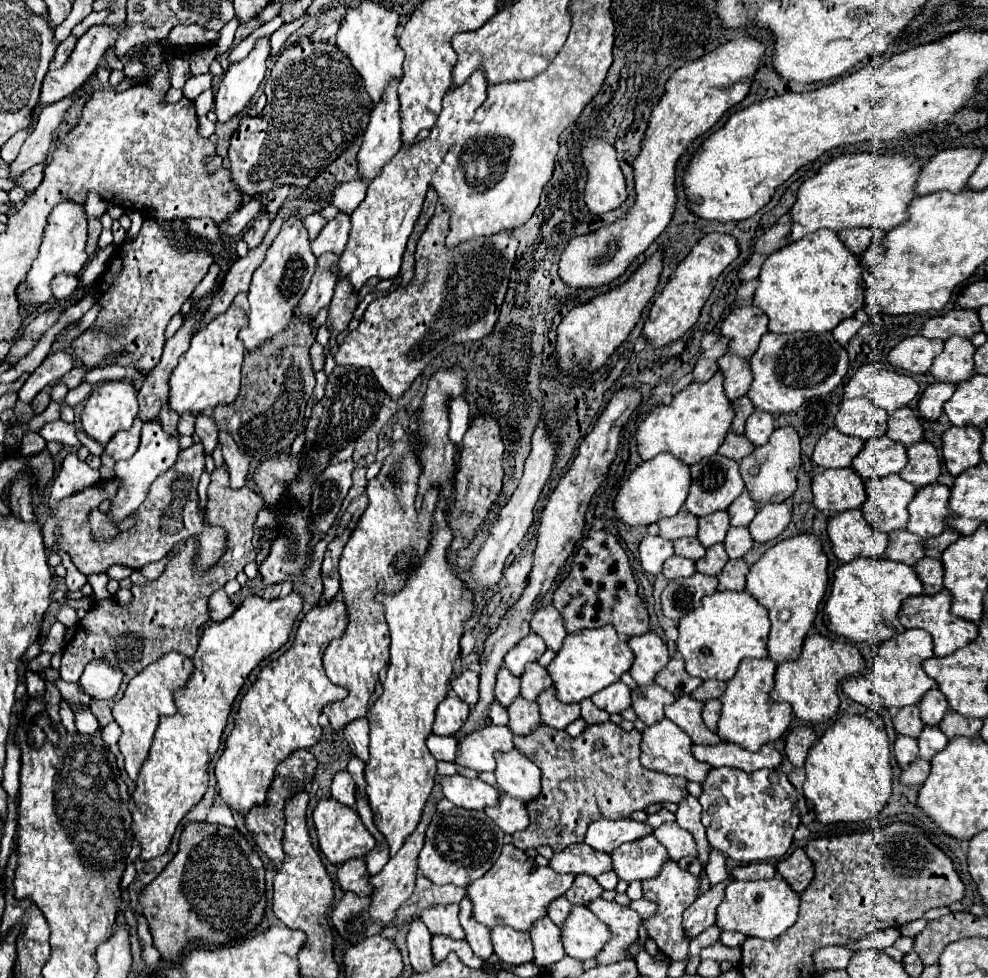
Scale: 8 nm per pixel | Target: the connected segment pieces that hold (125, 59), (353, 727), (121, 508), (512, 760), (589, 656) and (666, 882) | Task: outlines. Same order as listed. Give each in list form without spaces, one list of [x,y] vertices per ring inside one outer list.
[[[119,56],[119,60],[123,62],[123,72],[125,72],[125,76],[131,76],[131,78],[135,78],[135,76],[139,76],[139,74],[143,74],[145,72],[145,66],[141,64],[141,62],[135,62],[135,60],[131,60],[131,56]]]
[[[365,718],[361,720],[353,720],[353,724],[347,724],[347,728],[343,728],[343,736],[345,740],[351,744],[351,750],[355,756],[359,756],[363,762],[367,762],[369,758],[369,722]]]
[[[149,420],[143,424],[141,444],[137,452],[129,460],[117,462],[115,466],[115,476],[123,478],[123,486],[119,488],[119,494],[111,504],[111,514],[119,514],[119,522],[139,508],[139,504],[147,498],[151,482],[177,462],[177,454],[179,454],[179,434],[167,434],[161,426],[161,420]]]
[[[519,750],[495,752],[497,788],[523,802],[533,800],[541,792],[541,770]]]
[[[603,626],[595,630],[583,630],[567,634],[561,650],[555,654],[553,662],[547,666],[547,672],[555,686],[555,696],[561,702],[581,702],[591,698],[595,692],[617,682],[633,664],[633,652],[627,646],[627,640],[621,638],[615,628]]]
[[[667,860],[667,864],[663,864],[663,872],[659,872],[659,876],[655,876],[655,880],[643,880],[641,884],[643,884],[643,898],[647,898],[659,906],[657,914],[651,916],[645,924],[649,938],[653,938],[657,942],[657,948],[661,952],[665,952],[671,960],[685,962],[687,954],[689,954],[689,938],[685,936],[685,932],[681,928],[681,916],[699,896],[699,892],[697,892],[699,880],[695,876],[691,876],[687,870],[681,870],[677,866],[677,862]]]

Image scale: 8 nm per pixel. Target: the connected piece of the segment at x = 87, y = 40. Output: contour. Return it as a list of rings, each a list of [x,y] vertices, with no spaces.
[[[105,24],[91,26],[91,28],[77,40],[77,46],[75,46],[75,50],[71,52],[67,64],[65,64],[63,68],[59,68],[59,70],[49,70],[49,72],[47,72],[47,80],[43,80],[43,88],[41,88],[41,94],[39,94],[39,106],[43,106],[43,104],[53,104],[55,100],[63,100],[63,98],[71,96],[75,90],[79,90],[81,84],[87,82],[89,76],[95,72],[99,60],[103,58],[103,52],[105,52],[107,48],[113,48],[111,44],[117,42],[117,36],[123,32],[123,28],[125,28],[125,24],[121,24],[117,30],[111,30],[111,28],[105,26]]]

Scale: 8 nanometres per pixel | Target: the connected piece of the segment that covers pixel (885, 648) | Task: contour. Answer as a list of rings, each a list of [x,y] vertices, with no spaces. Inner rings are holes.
[[[905,630],[903,634],[883,642],[873,658],[873,668],[863,674],[863,676],[851,676],[843,682],[843,692],[871,708],[871,710],[879,710],[879,708],[903,708],[909,704],[919,704],[921,698],[925,696],[927,690],[937,688],[935,680],[931,680],[925,672],[923,672],[923,660],[933,656],[933,640],[927,632],[923,630]]]

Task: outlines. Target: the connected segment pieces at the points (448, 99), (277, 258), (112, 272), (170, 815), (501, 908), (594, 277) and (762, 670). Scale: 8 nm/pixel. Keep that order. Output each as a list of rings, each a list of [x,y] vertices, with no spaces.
[[[473,72],[465,84],[447,92],[443,98],[443,110],[429,136],[415,144],[403,144],[389,164],[383,166],[379,176],[371,180],[365,200],[351,214],[353,228],[339,260],[341,278],[349,278],[355,290],[359,290],[369,278],[395,278],[399,274],[405,244],[421,214],[431,174],[441,166],[451,144],[455,144],[457,124],[467,118],[471,120],[475,110],[483,104],[485,90],[487,80],[483,80],[483,72]]]
[[[289,218],[283,222],[281,232],[273,240],[273,244],[267,250],[267,256],[263,264],[255,270],[251,286],[249,286],[249,322],[239,332],[239,338],[245,346],[245,350],[255,350],[267,340],[271,340],[275,334],[283,332],[295,312],[295,306],[303,298],[311,276],[315,272],[315,256],[311,252],[307,230],[303,226],[303,220]]]
[[[147,216],[137,238],[115,246],[105,272],[93,286],[95,302],[101,306],[101,312],[97,320],[71,342],[71,354],[89,370],[103,366],[107,356],[117,354],[113,364],[133,366],[143,374],[151,372],[151,368],[161,360],[165,344],[163,334],[171,316],[181,310],[181,304],[203,280],[211,262],[213,254],[207,246],[199,246],[189,252],[173,248],[159,220]]]
[[[291,592],[277,600],[247,596],[227,620],[203,630],[199,650],[193,657],[191,680],[187,682],[187,688],[175,694],[179,712],[159,720],[151,752],[143,762],[139,780],[135,780],[133,802],[137,804],[137,810],[131,814],[131,830],[141,846],[141,860],[153,860],[165,854],[177,824],[203,798],[209,784],[207,766],[219,750],[231,702],[239,694],[249,672],[287,642],[301,608],[303,598],[299,592]]]
[[[505,844],[501,856],[493,864],[493,868],[487,872],[487,876],[481,876],[479,880],[471,882],[467,886],[467,898],[473,904],[473,918],[493,928],[497,924],[511,926],[515,930],[531,930],[533,922],[541,916],[545,916],[545,908],[555,898],[563,896],[571,884],[574,874],[557,874],[549,866],[537,866],[531,858],[525,856],[523,850],[517,850],[513,844]]]
[[[741,36],[705,54],[701,60],[687,62],[671,74],[665,84],[665,94],[651,112],[647,130],[641,140],[641,152],[633,162],[635,204],[621,216],[621,220],[569,240],[559,260],[559,278],[563,284],[583,290],[611,284],[667,228],[675,206],[673,180],[679,156],[697,136],[713,128],[729,108],[747,96],[763,52],[765,46],[759,40]]]
[[[745,658],[739,664],[737,676],[733,676],[733,680],[727,682],[727,690],[721,696],[723,706],[717,726],[717,734],[721,740],[737,744],[749,752],[757,752],[763,744],[771,744],[783,736],[791,722],[791,706],[771,700],[775,668],[777,664],[769,658]]]

